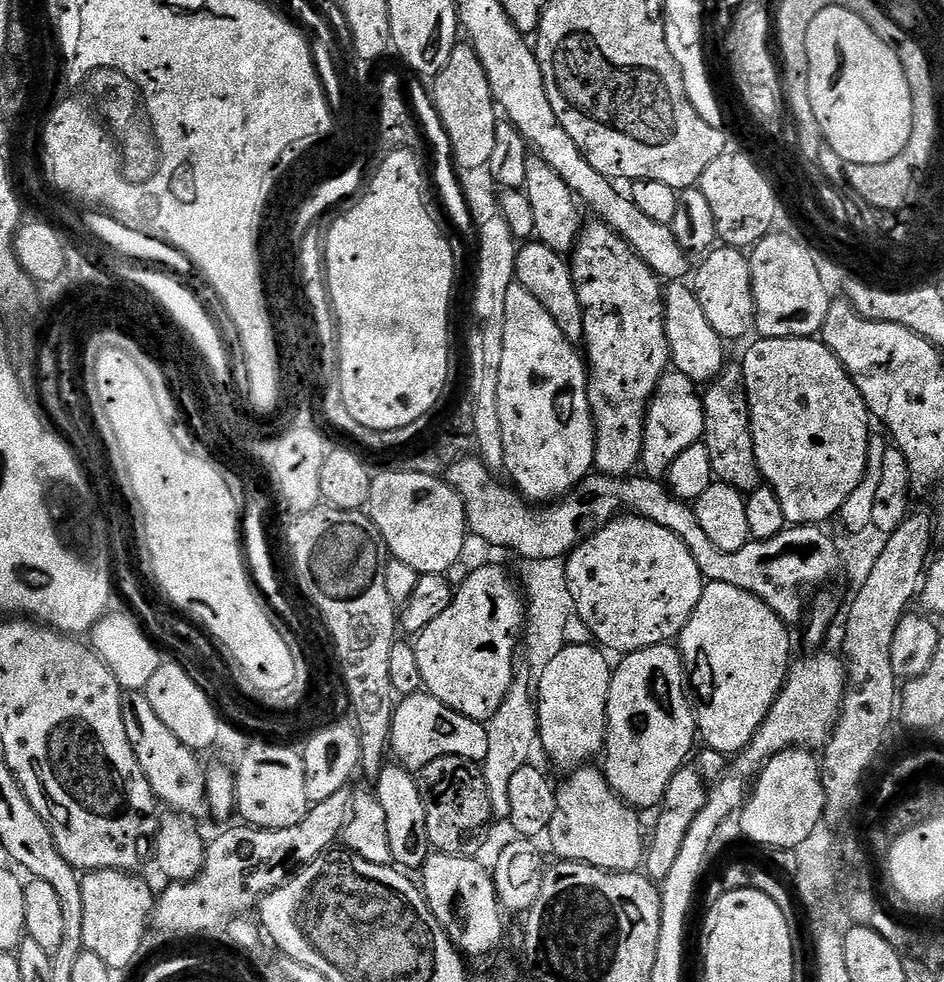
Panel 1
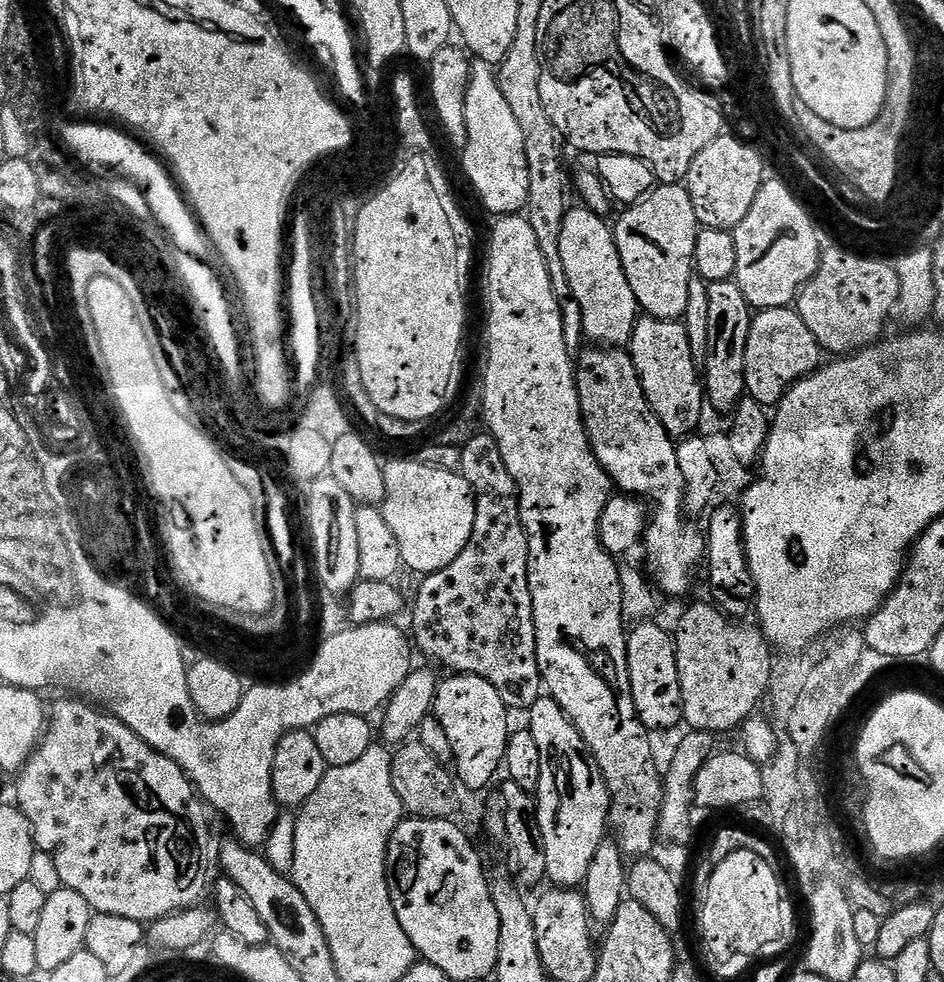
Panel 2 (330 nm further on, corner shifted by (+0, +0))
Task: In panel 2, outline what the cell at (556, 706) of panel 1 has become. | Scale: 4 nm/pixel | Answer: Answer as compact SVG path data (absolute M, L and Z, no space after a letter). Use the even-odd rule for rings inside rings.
M541 695L526 716L527 729L534 735L541 755L541 777L534 797L546 850L547 879L555 887L576 888L583 885L594 853L606 838L612 805L610 790L579 730L552 696Z

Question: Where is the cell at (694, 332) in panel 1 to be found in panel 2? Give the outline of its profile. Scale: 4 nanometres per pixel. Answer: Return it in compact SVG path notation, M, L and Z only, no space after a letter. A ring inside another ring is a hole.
M683 183L678 184L660 184L652 189L650 195L639 200L637 204L625 207L624 212L620 216L620 221L614 224L616 234L616 245L618 246L618 254L622 258L622 270L626 270L626 282L630 282L630 290L634 290L634 298L640 303L641 313L653 316L659 320L679 321L680 315L688 308L688 299L692 296L692 280L694 281L694 246L696 245L696 233L698 225L696 215L694 214L694 202L690 202L690 194L687 187Z

